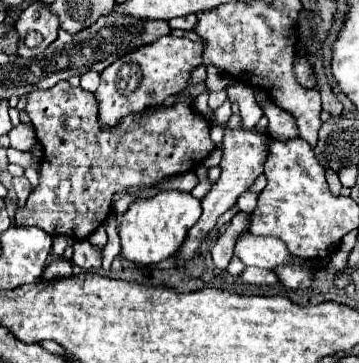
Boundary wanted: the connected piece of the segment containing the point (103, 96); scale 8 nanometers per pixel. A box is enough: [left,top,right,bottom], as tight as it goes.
[95,36,203,130]

